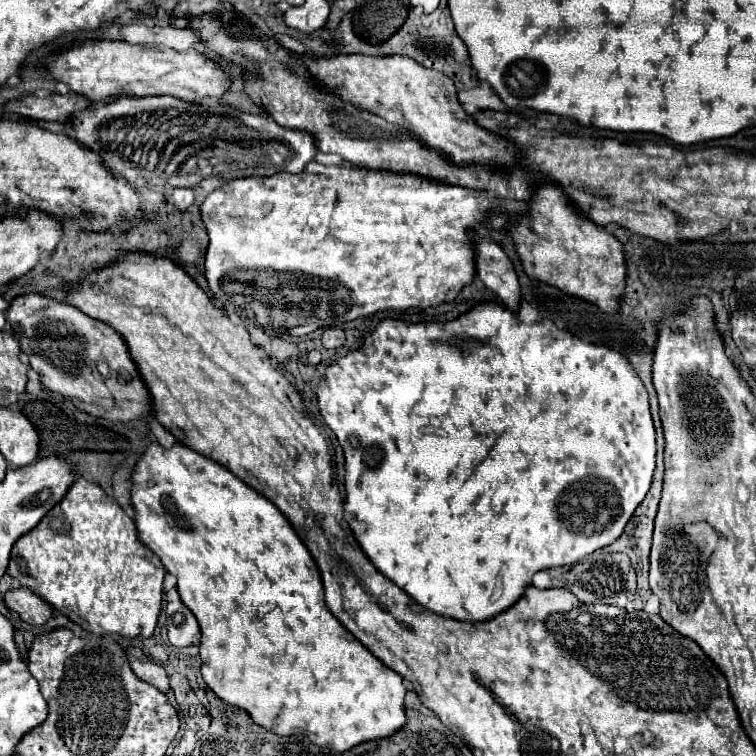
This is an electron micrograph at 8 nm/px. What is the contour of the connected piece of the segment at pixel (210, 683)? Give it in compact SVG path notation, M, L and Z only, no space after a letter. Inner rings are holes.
M151 445L151 447L145 451L145 455L141 455L141 459L137 461L135 471L133 471L133 491L131 491L131 499L133 499L133 507L135 507L135 511L137 511L135 523L137 523L137 529L139 529L139 539L141 539L147 547L151 547L151 551L161 559L161 563L165 565L165 569L167 569L171 575L177 577L177 589L179 589L181 601L193 611L193 615L195 615L197 621L199 621L201 631L199 655L201 661L203 661L203 665L201 665L200 669L201 675L203 675L203 681L207 683L207 687L209 687L219 699L223 699L225 703L231 703L231 705L235 705L235 707L239 707L239 709L245 709L245 711L249 713L249 717L253 719L255 725L259 725L259 727L263 727L263 729L267 729L267 731L271 731L271 733L277 733L277 735L297 735L297 733L301 733L301 735L311 735L315 745L319 745L319 747L329 747L329 749L335 749L335 751L339 751L339 753L345 753L345 751L349 751L349 749L353 749L355 745L361 745L361 743L365 743L365 741L375 741L375 739L391 737L391 735L395 735L395 731L399 731L399 729L405 725L405 693L407 693L407 689L405 689L405 685L403 685L403 679L401 679L393 669L385 667L371 651L367 651L367 647L363 647L363 645L331 615L331 611L327 611L327 605L325 605L325 601L323 601L323 581L319 579L319 569L315 567L315 561L311 559L311 553L307 551L307 547L303 547L303 541L299 539L299 535L295 535L295 529L291 527L291 523L287 521L287 517L285 517L269 499L261 497L255 489L251 489L249 485L245 485L241 479L237 479L231 471L227 471L227 469L221 467L219 463L215 463L215 461L211 461L211 459L207 459L207 457L203 457L203 455L199 455L197 451L191 451L189 447L181 447L181 445L171 447L171 449L165 449L165 447L159 447L159 445Z

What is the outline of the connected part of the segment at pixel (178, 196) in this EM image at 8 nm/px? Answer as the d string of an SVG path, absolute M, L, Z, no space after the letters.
M181 187L173 189L173 201L175 201L175 205L177 205L181 211L189 209L189 205L193 203L193 197L195 197L195 191L193 191L193 189L181 189Z

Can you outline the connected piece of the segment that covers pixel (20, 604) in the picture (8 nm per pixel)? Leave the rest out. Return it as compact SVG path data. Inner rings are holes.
M25 587L7 591L5 605L7 605L7 609L15 611L21 617L21 621L25 621L29 625L45 625L53 613L53 609L47 601L43 601L41 597L37 597L35 593L31 593Z

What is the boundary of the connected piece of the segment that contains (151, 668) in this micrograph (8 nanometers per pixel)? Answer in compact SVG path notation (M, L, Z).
M139 647L127 649L127 659L129 659L129 665L131 665L133 673L139 679L143 679L145 683L151 683L153 687L157 687L161 693L167 693L169 691L169 677L165 673L165 669L161 665L157 665L155 661L141 659L141 657L147 657L147 655Z

